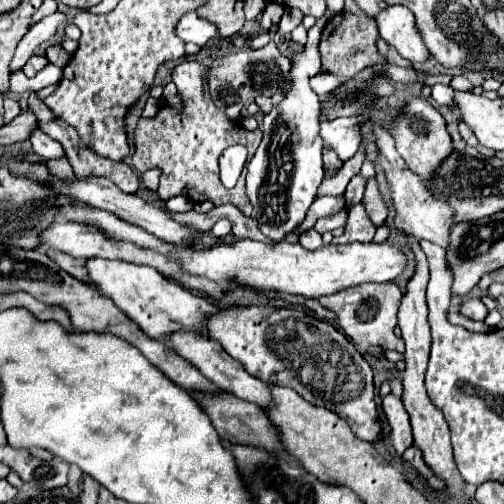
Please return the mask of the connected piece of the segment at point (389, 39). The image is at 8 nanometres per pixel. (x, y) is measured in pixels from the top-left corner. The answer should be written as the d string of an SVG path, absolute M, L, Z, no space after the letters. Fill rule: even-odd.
M389 5L375 17L379 37L397 49L397 53L409 61L421 65L429 57L429 49L421 43L417 27L413 25L413 13L403 5Z

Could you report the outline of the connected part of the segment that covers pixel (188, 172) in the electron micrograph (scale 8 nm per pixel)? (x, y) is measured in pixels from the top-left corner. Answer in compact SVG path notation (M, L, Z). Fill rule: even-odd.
M185 59L183 63L179 63L171 73L172 81L179 91L179 97L183 99L183 107L181 109L173 109L171 105L163 103L159 107L159 113L151 119L143 119L139 121L137 129L135 129L135 153L133 153L133 167L139 173L145 173L151 167L161 167L161 179L159 179L159 189L157 195L163 201L169 201L175 195L185 195L191 201L213 201L215 205L225 205L225 203L233 203L243 215L251 215L251 203L245 195L245 178L247 174L247 164L251 157L255 154L255 149L261 143L261 131L245 131L237 121L227 119L213 103L211 93L209 93L209 69L199 63L199 61L189 61ZM229 145L245 145L248 149L248 159L246 166L239 177L239 183L233 189L223 187L223 183L219 181L219 155L223 153L223 149L227 149Z

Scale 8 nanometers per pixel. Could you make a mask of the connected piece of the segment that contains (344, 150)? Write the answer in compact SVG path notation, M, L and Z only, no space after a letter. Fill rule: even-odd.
M321 117L321 139L323 145L333 149L341 161L347 161L359 149L361 137L355 117L341 117L341 119L325 119Z

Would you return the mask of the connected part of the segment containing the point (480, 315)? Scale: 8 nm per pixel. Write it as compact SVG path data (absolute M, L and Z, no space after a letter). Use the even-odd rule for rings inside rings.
M465 299L461 303L461 313L469 319L477 319L477 321L483 321L487 317L487 307L483 305L481 299Z

